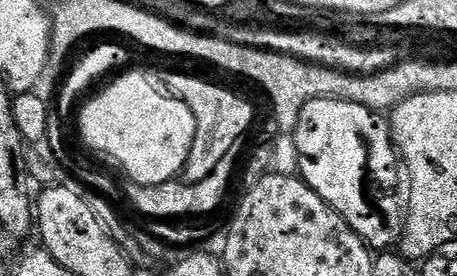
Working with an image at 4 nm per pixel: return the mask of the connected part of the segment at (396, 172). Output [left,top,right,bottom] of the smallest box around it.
[294,98,406,252]

